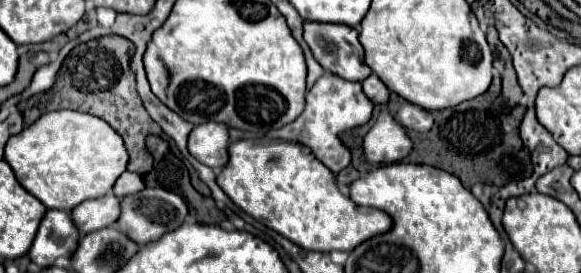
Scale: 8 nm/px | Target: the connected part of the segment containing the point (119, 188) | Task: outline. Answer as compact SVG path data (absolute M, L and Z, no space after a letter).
M125 171L125 173L117 179L117 183L115 183L115 187L113 187L113 193L115 193L117 197L125 197L125 195L135 195L135 193L139 193L139 191L143 191L143 189L145 189L143 177L137 175L137 173Z

